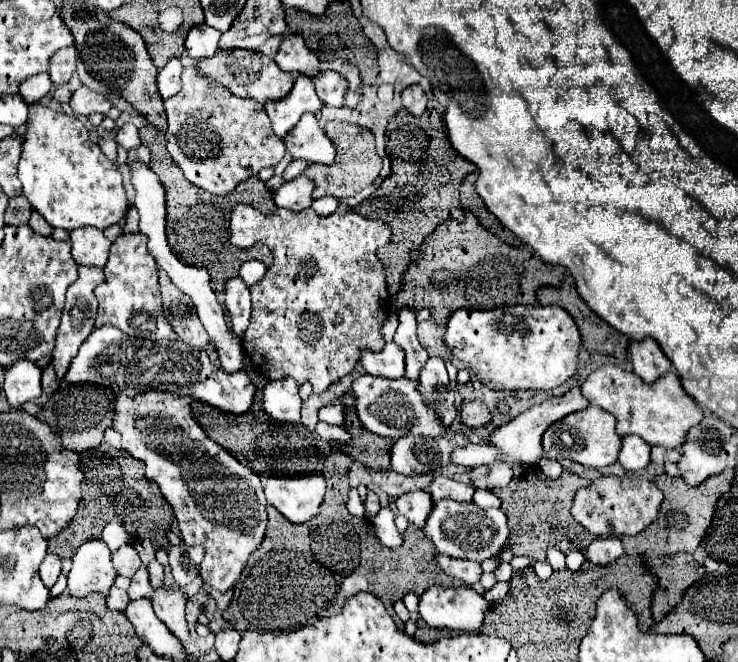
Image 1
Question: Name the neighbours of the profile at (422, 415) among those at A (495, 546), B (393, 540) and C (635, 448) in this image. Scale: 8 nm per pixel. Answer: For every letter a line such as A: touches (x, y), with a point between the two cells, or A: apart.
A: apart
B: apart
C: apart

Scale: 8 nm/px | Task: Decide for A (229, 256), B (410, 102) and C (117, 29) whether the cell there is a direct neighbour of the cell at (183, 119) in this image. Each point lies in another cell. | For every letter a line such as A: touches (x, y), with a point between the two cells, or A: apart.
A: touches (189, 180)
B: apart
C: touches (164, 108)

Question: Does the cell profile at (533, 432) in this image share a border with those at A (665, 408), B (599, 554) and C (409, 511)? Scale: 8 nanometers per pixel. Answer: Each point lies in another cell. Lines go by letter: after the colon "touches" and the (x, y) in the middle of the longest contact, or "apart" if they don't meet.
A: touches (583, 394)
B: apart
C: apart

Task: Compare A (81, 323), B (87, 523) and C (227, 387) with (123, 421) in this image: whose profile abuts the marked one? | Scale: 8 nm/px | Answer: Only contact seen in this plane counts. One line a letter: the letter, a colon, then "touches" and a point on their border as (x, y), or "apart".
A: apart
B: touches (149, 479)
C: touches (158, 391)

